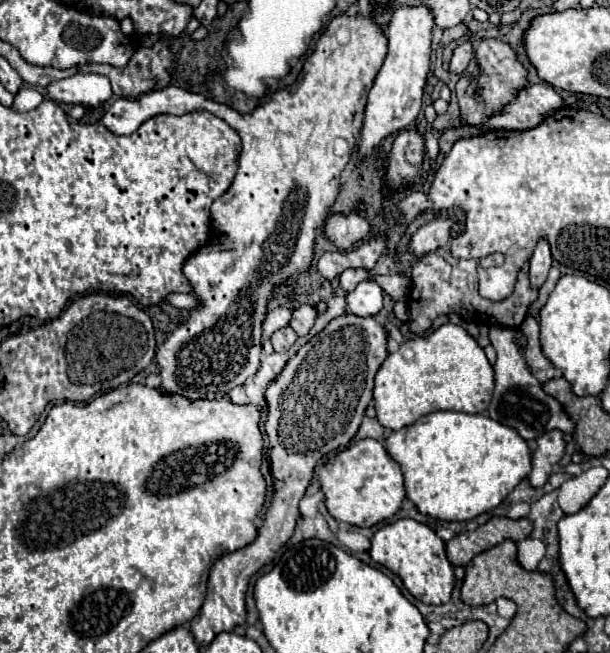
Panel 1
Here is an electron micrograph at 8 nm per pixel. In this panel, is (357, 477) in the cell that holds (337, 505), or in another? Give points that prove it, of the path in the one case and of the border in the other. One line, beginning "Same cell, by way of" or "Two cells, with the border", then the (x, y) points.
Same cell, by way of (348, 487)

